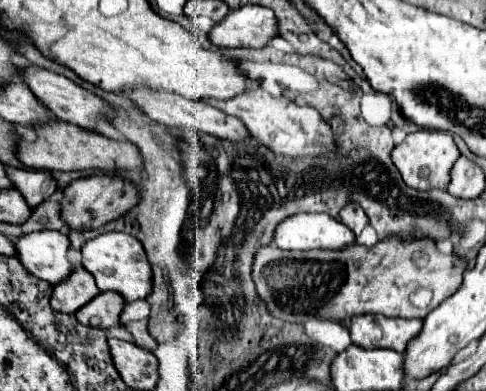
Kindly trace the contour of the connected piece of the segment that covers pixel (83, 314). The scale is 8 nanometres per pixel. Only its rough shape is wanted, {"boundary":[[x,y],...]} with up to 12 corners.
{"boundary":[[100,292],[76,320],[94,328],[120,326],[124,300],[116,292]]}

